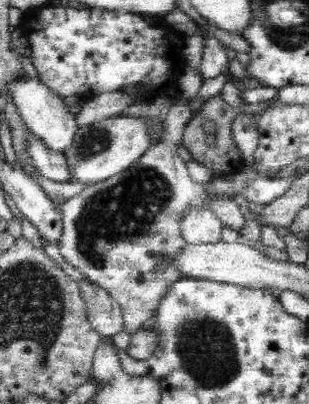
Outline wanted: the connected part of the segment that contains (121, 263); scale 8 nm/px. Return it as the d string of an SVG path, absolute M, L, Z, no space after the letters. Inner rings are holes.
M177 98L175 105L167 113L164 122L165 131L162 133L161 141L145 151L135 161L136 163L125 171L121 171L121 174L85 187L79 194L69 198L61 205L63 233L58 247L61 255L75 269L109 292L122 313L124 329L130 334L134 334L145 321L153 317L153 311L156 311L167 287L173 281L183 278L181 272L165 266L165 263L173 257L173 253L179 251L186 243L183 236L179 234L181 211L189 203L198 203L198 205L209 208L209 204L205 203L203 190L198 184L191 181L183 161L177 156L177 147L182 145L185 128L193 116L187 100L189 98Z

